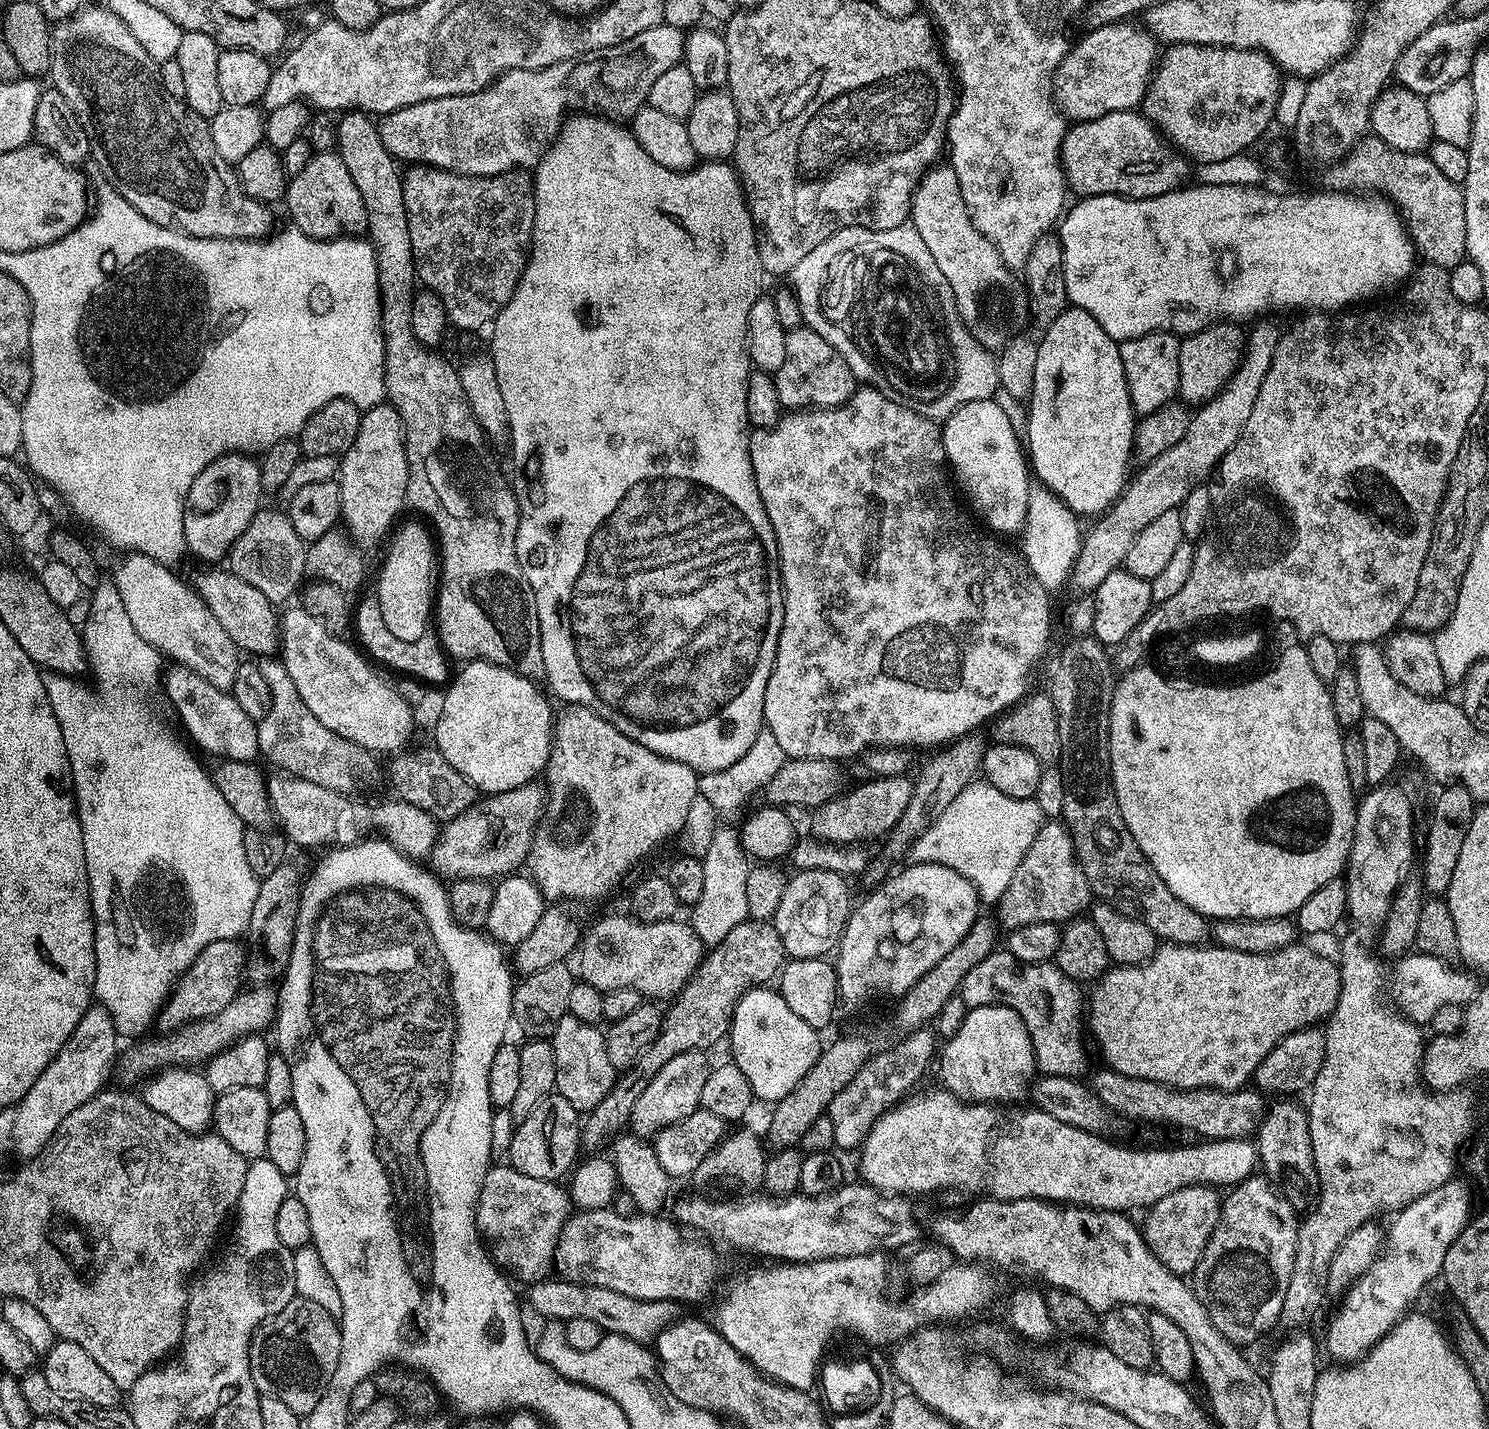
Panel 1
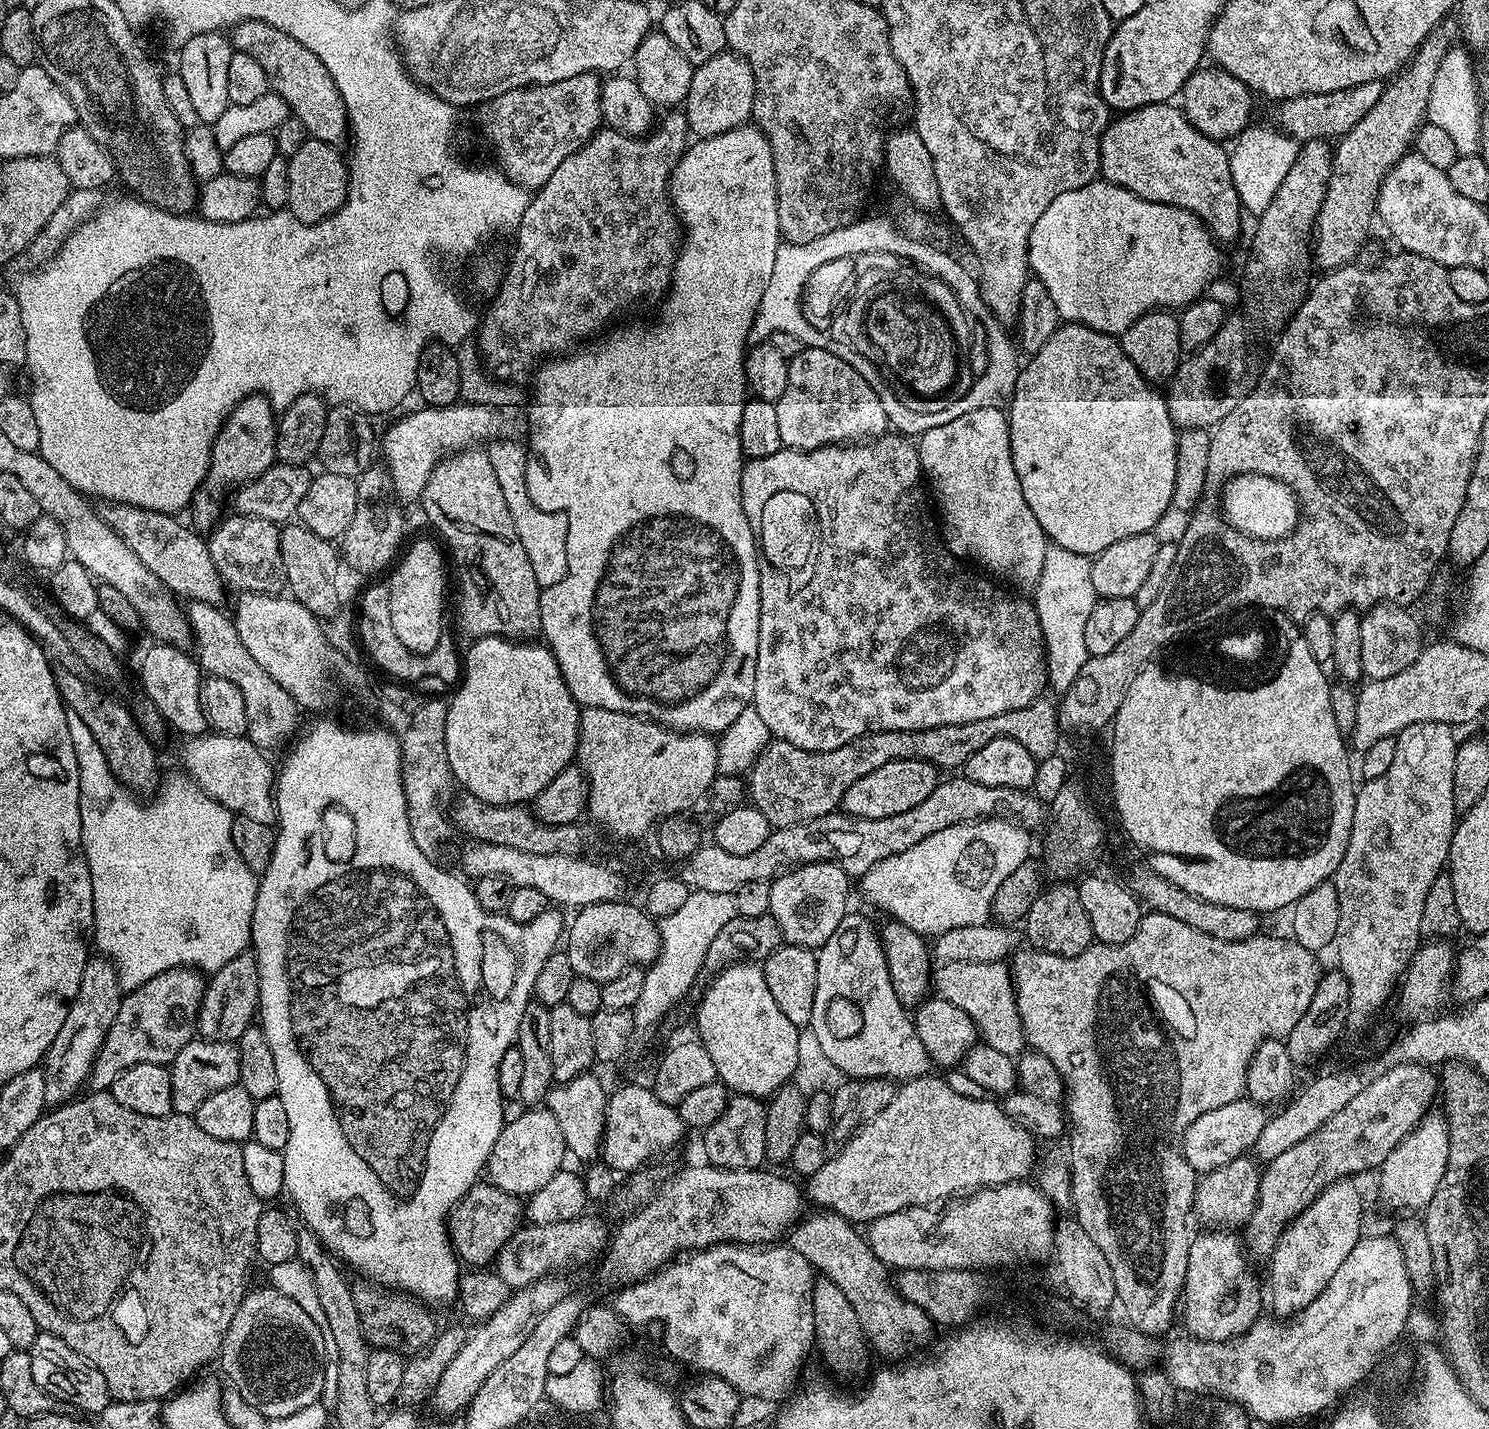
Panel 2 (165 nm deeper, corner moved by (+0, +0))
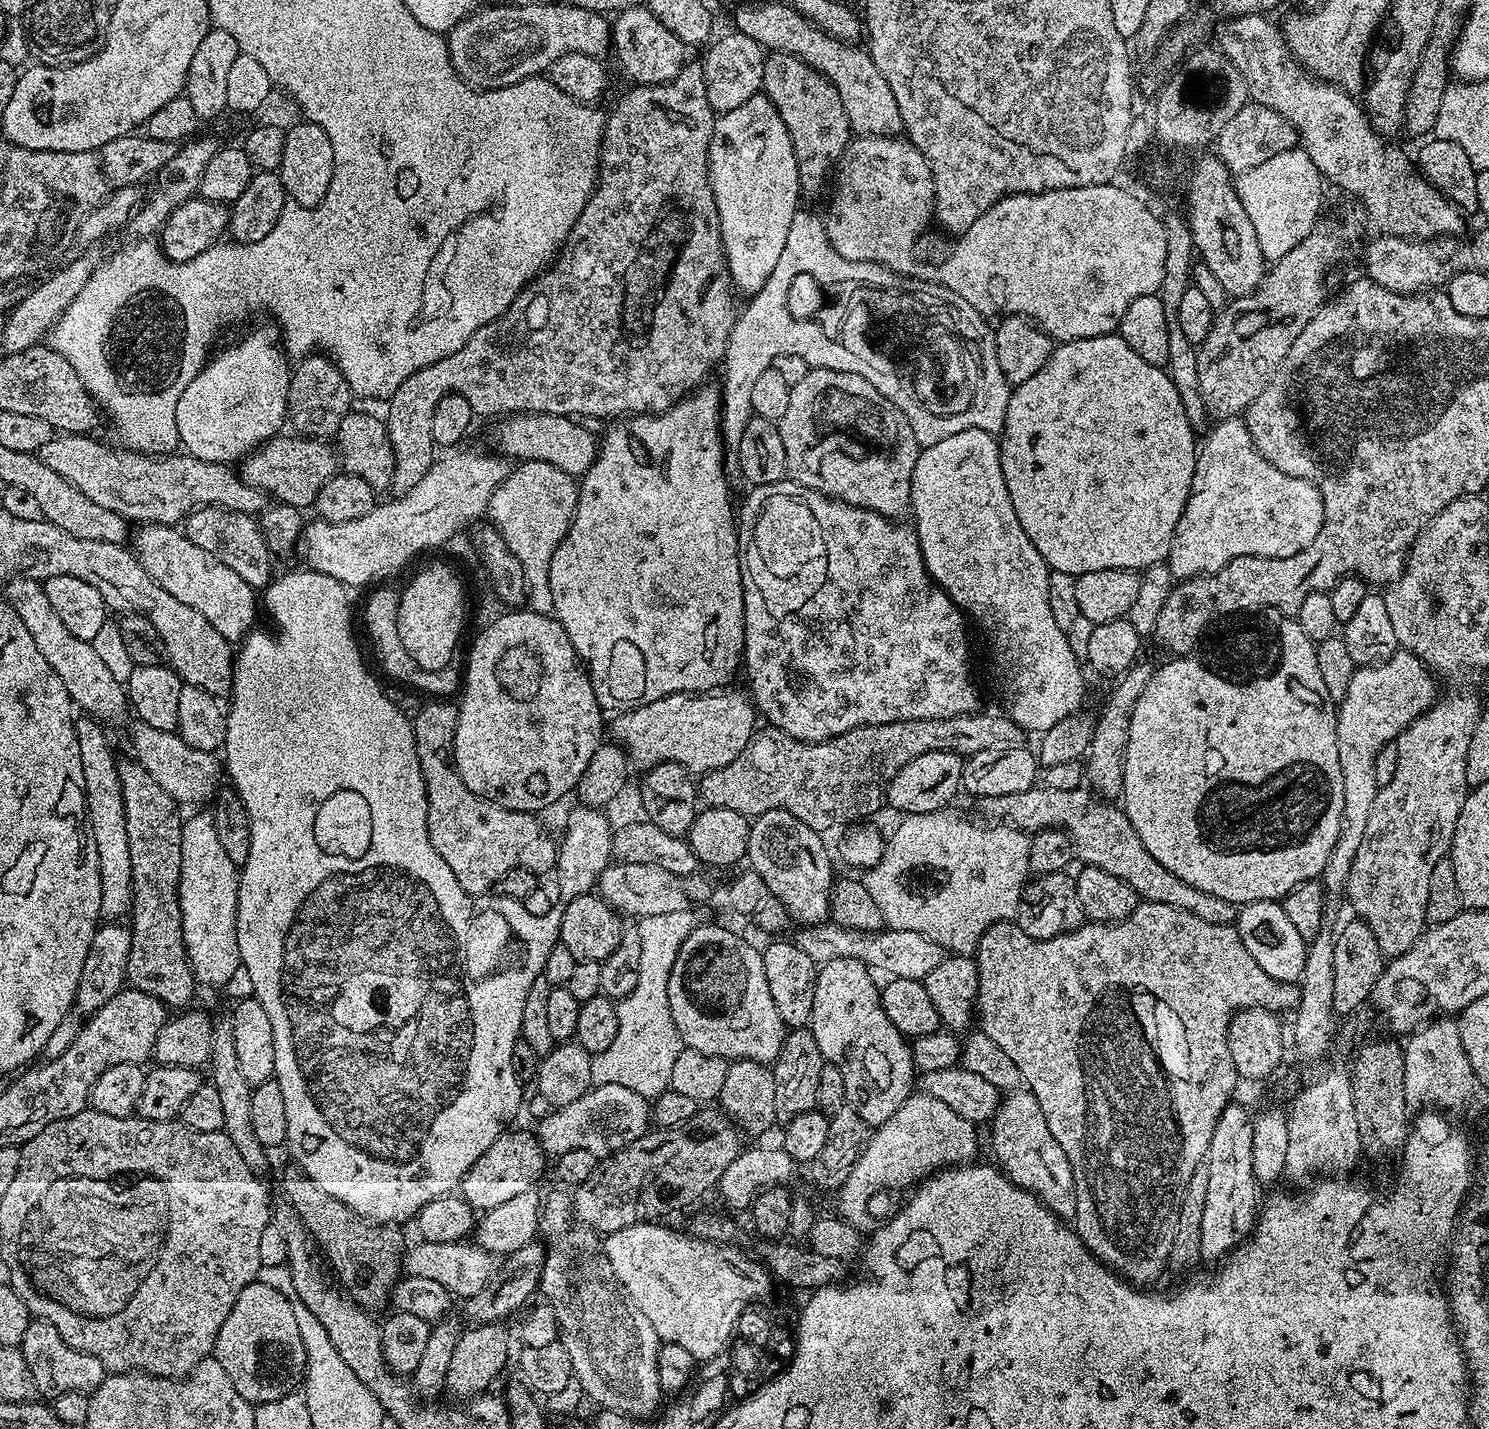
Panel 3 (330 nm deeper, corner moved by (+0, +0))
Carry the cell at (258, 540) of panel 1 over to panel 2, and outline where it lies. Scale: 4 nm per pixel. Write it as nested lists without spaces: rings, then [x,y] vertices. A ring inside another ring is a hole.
[[[232,514],[229,520],[221,519],[211,529],[212,537],[206,543],[214,566],[220,571],[225,585],[232,584],[241,593],[259,592],[266,596],[275,596],[285,591],[288,579],[282,566],[282,546],[280,528],[266,518]]]

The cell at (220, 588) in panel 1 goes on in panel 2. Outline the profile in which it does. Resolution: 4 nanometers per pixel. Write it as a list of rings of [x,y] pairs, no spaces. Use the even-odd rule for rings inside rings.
[[[115,502],[105,503],[101,508],[104,509],[99,509],[100,519],[119,534],[128,549],[138,556],[138,562],[142,562],[142,566],[146,566],[146,570],[150,570],[150,574],[154,574],[154,578],[158,578],[173,597],[185,596],[188,602],[197,600],[215,606],[223,605],[226,585],[199,531],[193,530],[187,523],[179,524],[175,515],[166,512],[147,512],[145,508]]]

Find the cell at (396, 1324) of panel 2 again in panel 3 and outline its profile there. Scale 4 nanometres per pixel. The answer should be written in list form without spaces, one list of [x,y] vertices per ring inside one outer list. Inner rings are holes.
[[[289,1166],[280,1180],[280,1188],[284,1191],[283,1199],[292,1205],[298,1218],[306,1226],[306,1230],[316,1240],[316,1247],[320,1249],[331,1275],[338,1281],[339,1287],[346,1293],[347,1299],[356,1303],[359,1308],[365,1310],[377,1310],[376,1308],[388,1308],[392,1299],[392,1288],[402,1276],[402,1248],[400,1243],[404,1236],[401,1229],[396,1226],[385,1226],[375,1222],[369,1222],[359,1216],[354,1210],[350,1210],[338,1198],[326,1194],[322,1186],[305,1176],[302,1169]]]

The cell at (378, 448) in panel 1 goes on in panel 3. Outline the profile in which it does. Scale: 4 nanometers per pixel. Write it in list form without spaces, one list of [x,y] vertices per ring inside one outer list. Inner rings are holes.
[[[520,413],[503,419],[499,424],[501,424],[498,436],[498,444],[501,448],[499,451],[505,457],[518,456],[516,458],[522,462],[548,461],[573,478],[584,475],[599,452],[597,437],[594,438],[593,434],[580,426],[581,423],[573,417]]]

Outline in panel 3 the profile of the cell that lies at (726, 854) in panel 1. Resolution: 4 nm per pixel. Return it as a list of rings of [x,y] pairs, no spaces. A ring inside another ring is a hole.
[[[692,910],[674,914],[641,916],[638,920],[642,938],[642,958],[638,965],[638,986],[616,1005],[618,1034],[607,1050],[592,1056],[592,1083],[626,1086],[646,1098],[655,1098],[669,1091],[670,1070],[678,1058],[682,1041],[678,1026],[670,1014],[668,983],[670,970],[678,958],[682,942],[696,929],[698,917]]]

